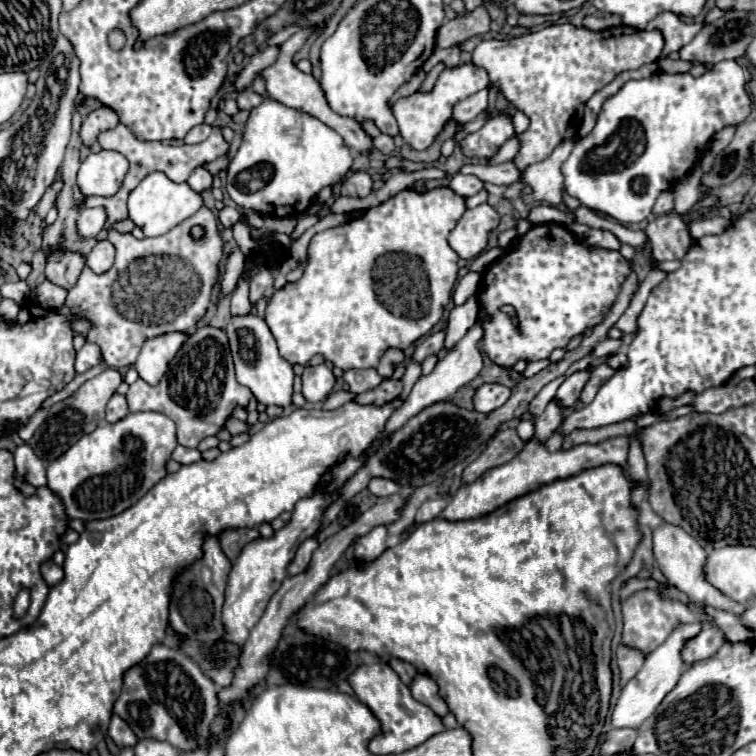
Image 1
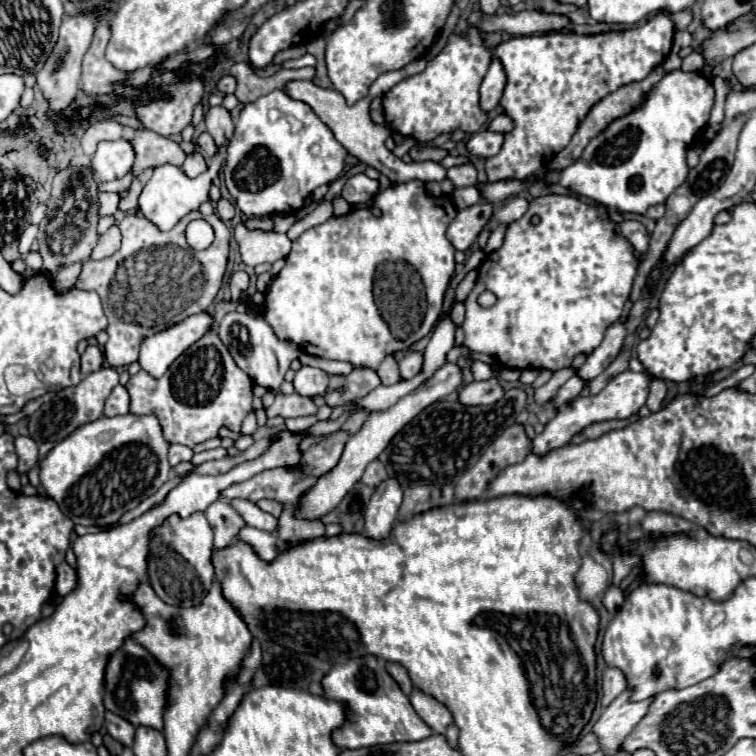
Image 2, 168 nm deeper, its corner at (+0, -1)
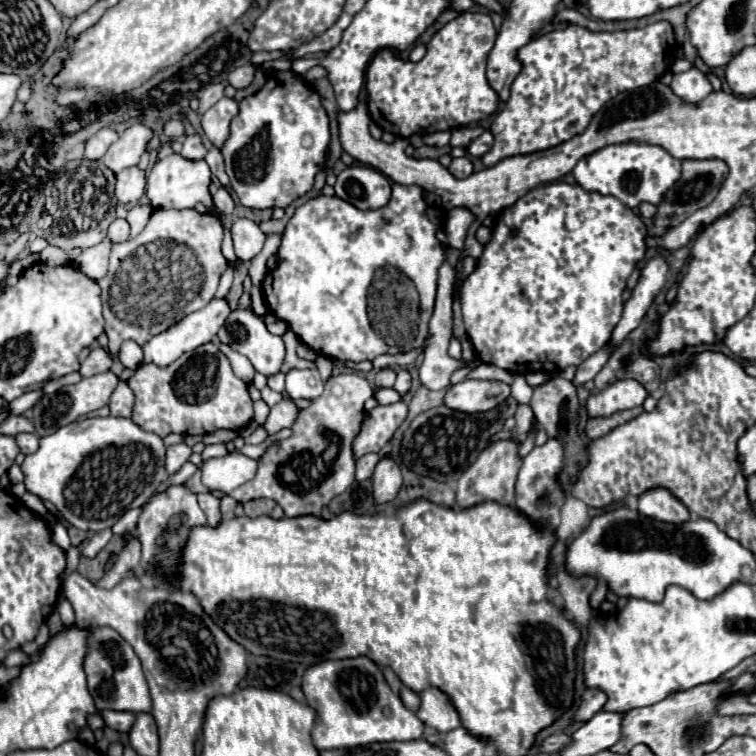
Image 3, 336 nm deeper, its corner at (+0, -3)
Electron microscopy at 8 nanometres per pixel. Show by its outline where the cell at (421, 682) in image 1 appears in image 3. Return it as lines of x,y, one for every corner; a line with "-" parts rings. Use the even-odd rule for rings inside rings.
429,687
419,693
421,705
417,709
417,717
437,733
453,731
461,725
461,719
453,707
453,703
447,699
447,695
435,687

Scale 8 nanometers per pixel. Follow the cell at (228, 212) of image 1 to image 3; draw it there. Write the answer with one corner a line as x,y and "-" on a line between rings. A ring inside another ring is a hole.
219,187
219,191
213,195
213,205
215,205
215,209
217,209
221,215
231,215
235,203
233,203
231,195
229,195
223,187

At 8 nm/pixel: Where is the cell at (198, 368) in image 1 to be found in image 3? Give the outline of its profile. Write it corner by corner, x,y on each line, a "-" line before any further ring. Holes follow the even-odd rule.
205,343
191,353
183,353
165,369
141,365
127,383
135,393
131,419
159,437
171,433
205,435
217,429
239,431
253,419
253,401
247,383
233,373
229,359
217,343

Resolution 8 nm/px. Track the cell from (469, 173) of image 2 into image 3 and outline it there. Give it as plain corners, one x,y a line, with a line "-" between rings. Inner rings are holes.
461,157
461,159
453,159
451,165
449,165
449,171
457,177
457,179
465,179
473,173
473,163
467,159
467,157

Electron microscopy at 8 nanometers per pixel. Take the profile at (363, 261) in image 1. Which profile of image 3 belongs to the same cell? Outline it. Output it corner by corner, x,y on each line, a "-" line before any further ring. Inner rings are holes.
393,185
387,205
361,211
339,197
319,195
301,205
281,239
277,267
263,281
263,295
269,309
287,321
301,343
317,355
341,361
371,361
379,355
407,353
421,349
427,339
427,325
433,315
437,271
445,261
445,251
437,233
441,221
435,221
431,207
423,199
419,185

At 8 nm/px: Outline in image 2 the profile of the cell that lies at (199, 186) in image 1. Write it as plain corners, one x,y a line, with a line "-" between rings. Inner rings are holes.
195,151
195,153
191,153
191,155
187,155
187,157
185,157
185,161
183,161
181,169
185,171
185,175
187,175
187,177
197,177
199,173
203,173
203,171
207,169
207,165
205,165
203,155

